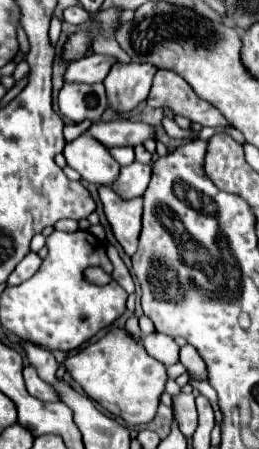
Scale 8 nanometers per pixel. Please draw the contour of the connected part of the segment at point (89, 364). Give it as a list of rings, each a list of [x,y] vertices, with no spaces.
[[[113,326],[101,340],[85,346],[79,354],[65,358],[63,366],[71,378],[83,386],[87,396],[113,416],[119,416],[129,424],[147,424],[155,418],[159,398],[165,392],[167,372],[159,360],[145,352],[141,340],[127,328]]]

